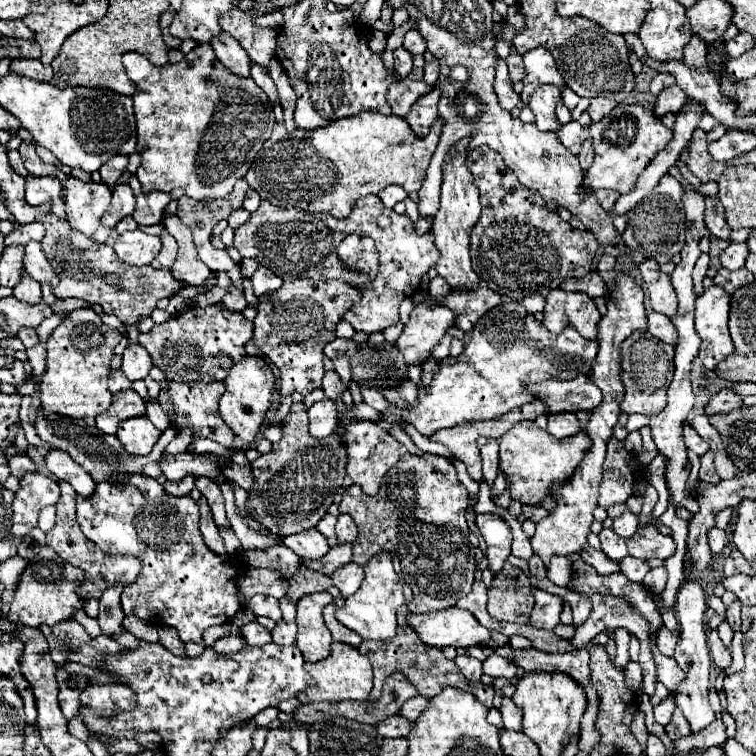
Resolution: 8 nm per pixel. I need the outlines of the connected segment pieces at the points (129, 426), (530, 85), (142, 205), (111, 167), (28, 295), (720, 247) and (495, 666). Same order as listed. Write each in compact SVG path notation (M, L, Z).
M142 415L122 421L116 437L120 439L120 443L128 453L148 455L160 437L160 429L154 427L146 415Z
M530 49L528 53L524 53L524 65L526 65L526 77L524 77L524 91L520 95L522 103L528 105L532 93L540 87L540 85L564 85L562 75L558 73L552 55L548 55L548 51L544 49Z
M150 191L136 197L136 209L132 217L138 225L156 225L160 223L164 207L170 203L170 193L162 191Z
M114 155L114 157L100 169L102 183L106 183L106 185L114 185L120 176L127 170L128 162L128 156Z
M24 271L20 285L14 287L14 297L20 299L20 301L26 301L26 303L40 303L40 299L42 299L40 285Z
M712 237L710 243L712 243L712 245L710 245L710 251L708 251L708 253L710 253L710 267L718 271L718 269L722 267L720 261L718 261L718 257L720 257L720 253L728 247L728 243L722 241L722 239L716 239L716 237Z
M492 653L484 661L484 673L490 677L504 677L504 679L514 679L516 677L516 665L496 653Z

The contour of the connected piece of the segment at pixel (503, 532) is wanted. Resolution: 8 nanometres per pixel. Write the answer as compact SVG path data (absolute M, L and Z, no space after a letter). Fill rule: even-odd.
M490 513L476 515L476 527L482 539L486 541L490 569L496 575L502 569L506 557L510 555L512 529L504 519L498 519L498 515L490 515Z

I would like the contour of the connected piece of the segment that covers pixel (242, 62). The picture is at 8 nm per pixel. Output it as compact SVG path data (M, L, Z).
M224 33L224 37L218 37L216 41L210 41L216 57L238 77L250 77L250 67L252 61L248 61L248 55L244 53L244 49L240 47L240 43L234 37L228 37Z

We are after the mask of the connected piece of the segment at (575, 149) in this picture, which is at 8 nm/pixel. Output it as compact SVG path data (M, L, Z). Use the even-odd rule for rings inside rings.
M570 121L570 123L566 123L564 125L564 129L560 129L560 141L562 141L562 145L572 153L572 155L578 155L580 153L580 147L582 147L582 143L580 143L580 123L578 121Z

